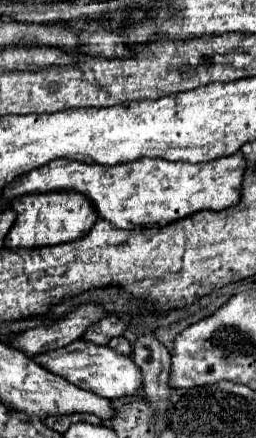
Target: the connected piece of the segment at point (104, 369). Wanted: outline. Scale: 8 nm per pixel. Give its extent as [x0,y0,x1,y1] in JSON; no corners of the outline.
[35,339,143,399]

